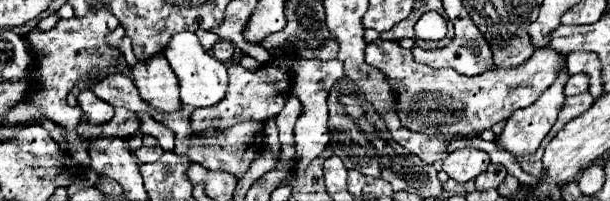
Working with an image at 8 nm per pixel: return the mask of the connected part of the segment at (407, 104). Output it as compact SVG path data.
M373 40L367 44L365 48L365 62L379 68L391 82L391 86L395 88L397 92L397 110L399 110L399 118L401 118L401 124L409 130L419 130L419 132L425 132L425 134L437 134L443 132L443 134L469 134L469 132L483 132L487 128L491 128L493 124L497 124L499 120L507 120L515 110L519 108L525 108L529 104L533 104L551 84L553 84L553 78L557 78L557 72L565 66L565 58L559 54L559 52L553 52L551 48L539 48L535 50L533 54L533 60L529 58L523 66L517 66L517 68L511 68L511 70L505 70L505 68L493 68L481 76L461 76L459 72L455 70L449 70L449 68L441 68L441 70L435 70L435 68L429 68L425 64L417 64L413 60L413 54L411 50L405 50L403 46L399 46L397 40Z

